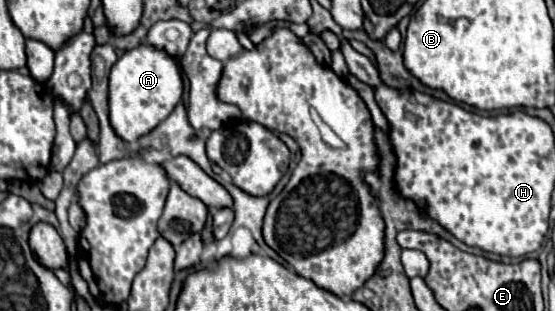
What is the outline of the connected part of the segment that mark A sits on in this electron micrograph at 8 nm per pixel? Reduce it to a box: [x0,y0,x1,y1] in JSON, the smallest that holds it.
[109,45,183,143]

